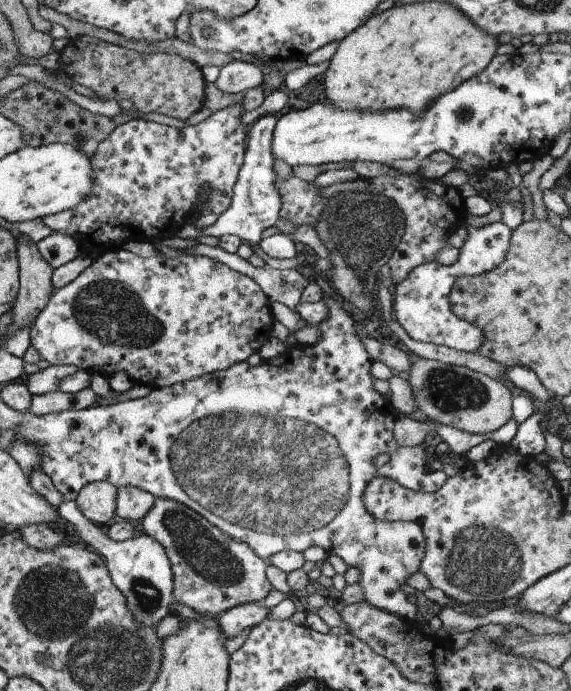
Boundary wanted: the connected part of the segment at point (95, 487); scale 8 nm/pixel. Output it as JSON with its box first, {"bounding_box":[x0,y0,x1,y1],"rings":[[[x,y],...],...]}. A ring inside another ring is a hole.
{"bounding_box":[75,481,117,526],"rings":[[[94,481],[80,490],[75,502],[90,522],[108,526],[117,518],[116,495],[117,488],[110,482]]]}

